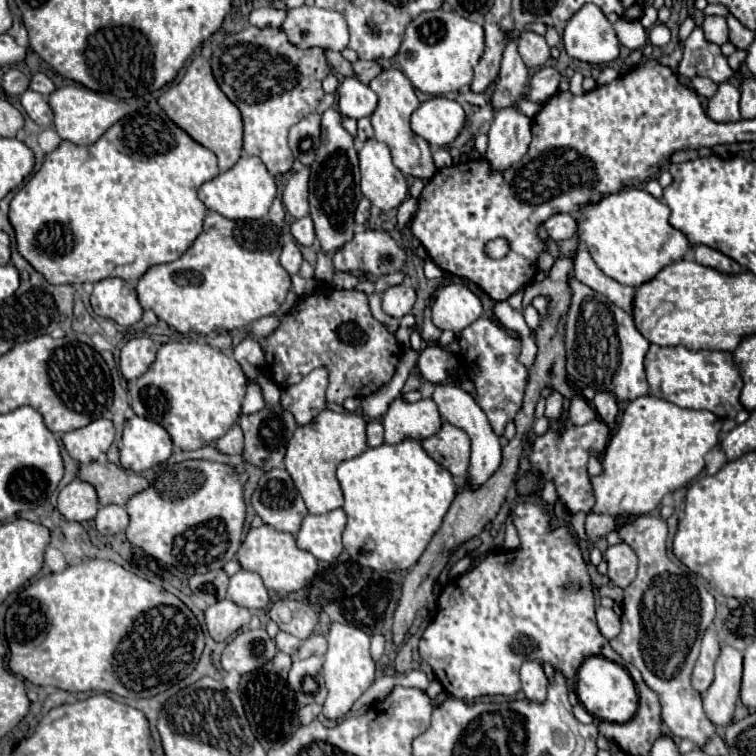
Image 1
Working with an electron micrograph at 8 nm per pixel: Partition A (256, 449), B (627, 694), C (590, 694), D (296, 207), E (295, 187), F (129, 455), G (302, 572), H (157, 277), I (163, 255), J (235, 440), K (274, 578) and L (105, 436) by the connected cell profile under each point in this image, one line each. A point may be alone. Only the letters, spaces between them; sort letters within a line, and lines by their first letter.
A
B C
D E
F
G K
H
I
J
L

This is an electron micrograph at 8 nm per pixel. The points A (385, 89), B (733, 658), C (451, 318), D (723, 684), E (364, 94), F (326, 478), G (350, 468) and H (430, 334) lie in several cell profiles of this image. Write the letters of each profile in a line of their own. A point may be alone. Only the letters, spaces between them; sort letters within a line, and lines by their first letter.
A
B D
C
E
F
G
H

